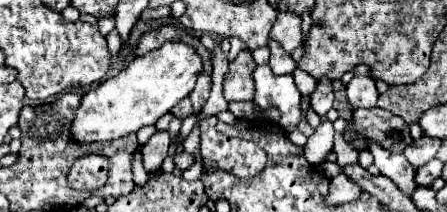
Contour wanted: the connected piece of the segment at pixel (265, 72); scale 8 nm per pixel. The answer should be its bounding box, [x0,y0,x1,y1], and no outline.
[252,65,300,131]

